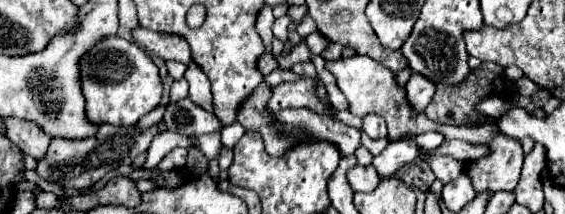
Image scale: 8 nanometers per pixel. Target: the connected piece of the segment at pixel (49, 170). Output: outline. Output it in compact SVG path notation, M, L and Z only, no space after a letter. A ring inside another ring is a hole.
M99 125L97 133L93 137L87 137L81 141L67 141L63 137L55 137L55 139L51 139L51 145L49 145L45 157L41 157L41 161L37 161L35 173L41 179L57 183L65 189L91 187L99 179L103 179L107 175L107 171L113 171L121 163L131 165L139 153L149 149L149 145L157 133L159 133L157 125L153 125L151 129L147 129L143 133L137 133L135 127Z

